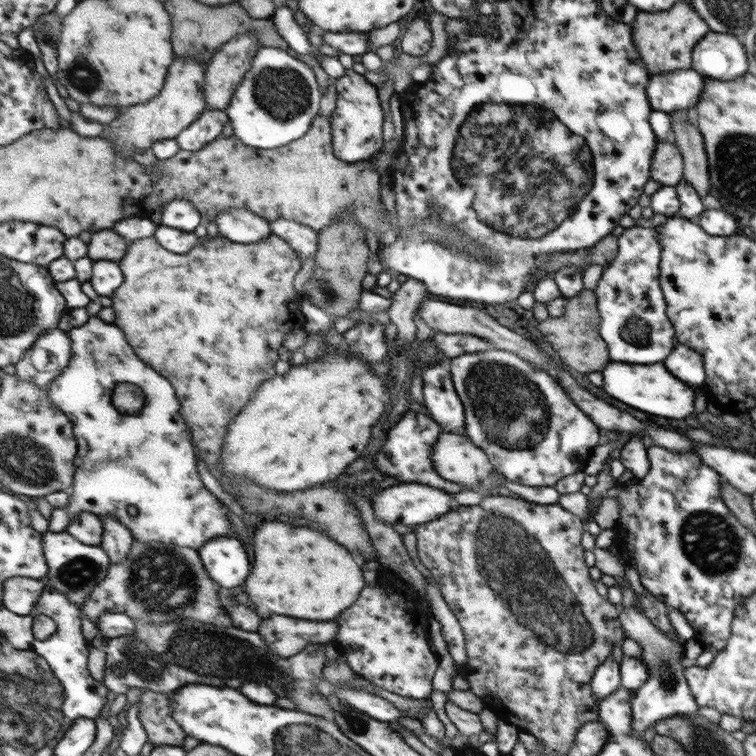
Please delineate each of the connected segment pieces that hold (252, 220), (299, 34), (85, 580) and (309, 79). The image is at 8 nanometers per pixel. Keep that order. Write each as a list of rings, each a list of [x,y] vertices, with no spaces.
[[[243,208],[221,211],[215,223],[220,235],[237,243],[259,243],[273,233],[270,221]]]
[[[279,7],[276,13],[271,17],[273,18],[279,34],[287,40],[290,44],[290,48],[301,54],[313,54],[317,63],[320,61],[320,56],[323,54],[317,53],[318,48],[310,45],[303,35],[303,29],[301,25],[297,24],[295,16],[293,16],[293,10],[288,7]]]
[[[47,530],[44,534],[44,553],[48,559],[49,572],[47,577],[41,580],[46,586],[52,586],[59,592],[66,594],[71,602],[81,609],[82,631],[88,640],[100,635],[97,624],[87,615],[83,614],[84,602],[92,596],[94,590],[105,580],[111,565],[110,556],[100,546],[89,546],[77,540],[71,533],[51,532]]]
[[[261,47],[251,70],[237,87],[232,103],[226,107],[233,132],[247,145],[258,149],[277,149],[300,140],[319,110],[319,88],[311,70],[290,51]]]

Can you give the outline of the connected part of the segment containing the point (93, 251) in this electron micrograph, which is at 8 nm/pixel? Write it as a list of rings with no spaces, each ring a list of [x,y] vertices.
[[[103,230],[93,234],[88,244],[88,256],[94,261],[105,259],[121,261],[126,255],[129,245],[130,242],[123,239],[114,230]]]

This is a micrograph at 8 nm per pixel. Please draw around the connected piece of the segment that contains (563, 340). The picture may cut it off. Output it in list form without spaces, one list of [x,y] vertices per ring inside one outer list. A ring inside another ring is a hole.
[[[583,289],[577,296],[568,299],[563,315],[557,318],[547,317],[547,320],[543,320],[537,328],[567,366],[581,374],[587,374],[601,372],[607,364],[608,347],[599,335],[599,324],[600,314],[596,310],[596,295],[591,290]]]

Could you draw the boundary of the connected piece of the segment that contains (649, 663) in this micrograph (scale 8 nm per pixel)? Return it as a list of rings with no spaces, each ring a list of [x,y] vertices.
[[[621,607],[620,621],[624,638],[633,639],[639,646],[637,660],[643,664],[647,679],[636,689],[632,698],[632,728],[634,734],[643,734],[645,729],[655,725],[657,721],[675,717],[675,715],[697,715],[698,704],[693,700],[684,678],[682,657],[684,656],[682,640],[669,638],[655,628],[641,612],[630,607]]]

